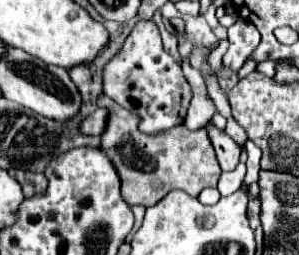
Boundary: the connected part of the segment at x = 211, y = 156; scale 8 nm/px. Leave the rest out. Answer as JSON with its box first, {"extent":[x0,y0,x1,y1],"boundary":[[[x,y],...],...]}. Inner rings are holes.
{"extent":[99,97,221,205],"boundary":[[[99,97],[99,107],[109,107],[107,129],[103,131],[101,149],[107,153],[107,159],[115,163],[115,169],[121,179],[121,193],[129,205],[155,205],[165,193],[181,189],[193,197],[205,187],[217,187],[221,167],[215,157],[215,149],[209,141],[205,129],[189,131],[185,125],[175,125],[159,137],[139,133],[139,117],[135,113],[115,105],[109,97]]]}

